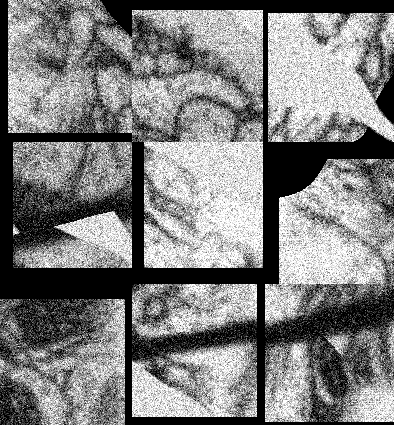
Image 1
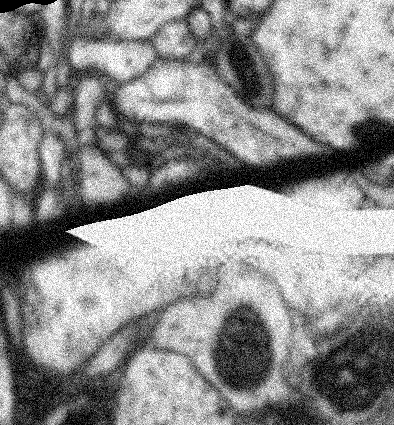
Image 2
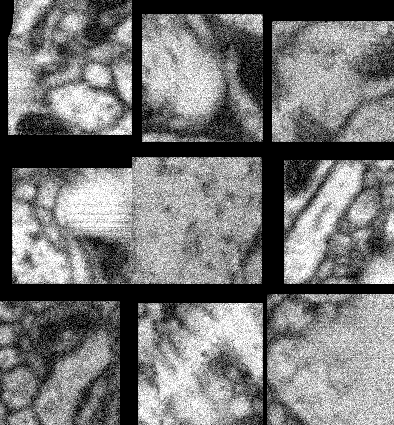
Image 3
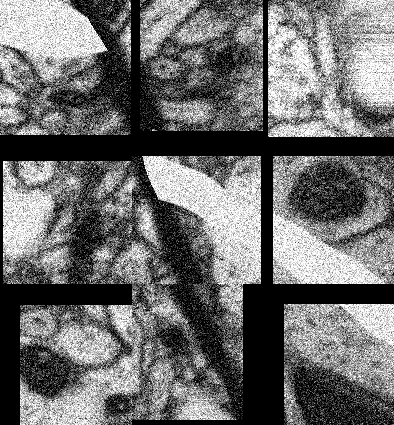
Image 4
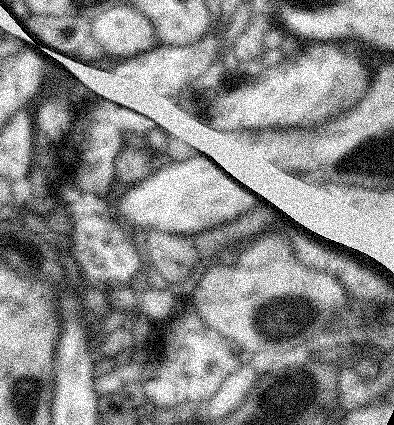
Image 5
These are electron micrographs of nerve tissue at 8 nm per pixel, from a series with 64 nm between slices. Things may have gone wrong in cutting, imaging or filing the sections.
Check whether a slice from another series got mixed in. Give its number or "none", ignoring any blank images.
none

